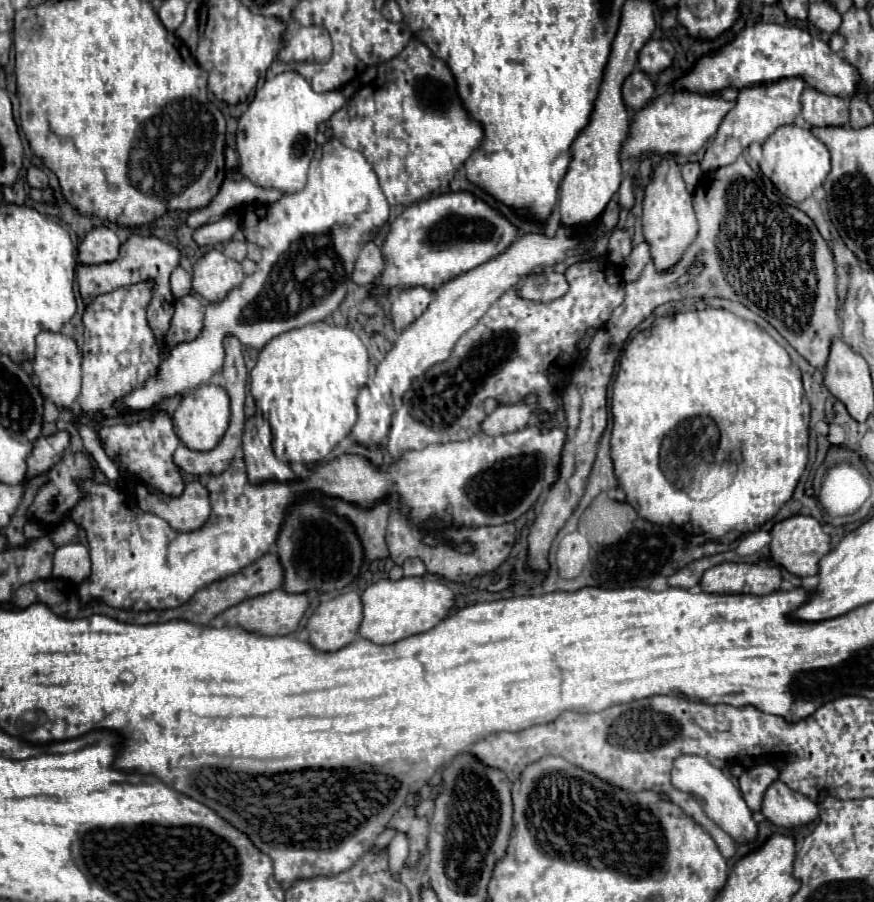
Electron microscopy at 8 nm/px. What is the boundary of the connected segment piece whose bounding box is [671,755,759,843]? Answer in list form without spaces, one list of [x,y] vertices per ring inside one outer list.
[[[683,755],[683,757],[677,757],[675,763],[673,763],[671,783],[673,783],[675,789],[693,795],[695,801],[703,807],[707,817],[711,821],[715,821],[725,833],[729,833],[737,843],[749,843],[749,841],[757,839],[759,827],[757,827],[757,823],[753,819],[753,813],[747,807],[741,791],[735,787],[735,783],[731,781],[731,776],[726,770],[721,771],[721,769],[713,767],[703,757]]]

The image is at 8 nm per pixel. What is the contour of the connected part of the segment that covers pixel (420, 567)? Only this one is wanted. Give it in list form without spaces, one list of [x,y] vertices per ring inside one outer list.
[[[407,559],[403,563],[403,571],[405,571],[405,577],[423,577],[427,573],[425,563],[421,559]]]

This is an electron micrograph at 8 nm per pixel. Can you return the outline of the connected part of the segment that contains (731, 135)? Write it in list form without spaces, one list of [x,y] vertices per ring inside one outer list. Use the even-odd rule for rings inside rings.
[[[779,79],[775,83],[767,85],[753,85],[739,91],[737,105],[727,113],[723,119],[723,125],[719,127],[713,143],[707,147],[707,153],[701,161],[701,171],[709,173],[719,167],[731,165],[737,161],[737,157],[751,145],[751,143],[765,143],[771,133],[775,133],[779,127],[789,125],[795,121],[795,117],[801,115],[801,93],[805,89],[803,79]]]

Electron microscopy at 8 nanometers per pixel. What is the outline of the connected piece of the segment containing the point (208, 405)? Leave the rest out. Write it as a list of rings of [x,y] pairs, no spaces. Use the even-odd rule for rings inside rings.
[[[201,385],[197,387],[195,391],[183,395],[177,411],[173,413],[173,425],[175,425],[175,433],[179,435],[181,443],[187,445],[189,449],[195,449],[195,451],[207,451],[207,449],[213,449],[223,433],[227,431],[227,425],[229,425],[229,395],[223,387],[219,385]]]

